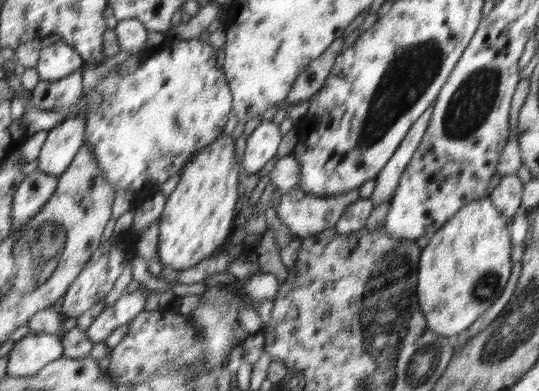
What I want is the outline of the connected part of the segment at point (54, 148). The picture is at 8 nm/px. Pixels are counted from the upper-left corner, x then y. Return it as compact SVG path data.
M75 116L65 118L47 131L47 138L37 157L37 169L42 173L61 176L78 150L85 144L86 120Z

